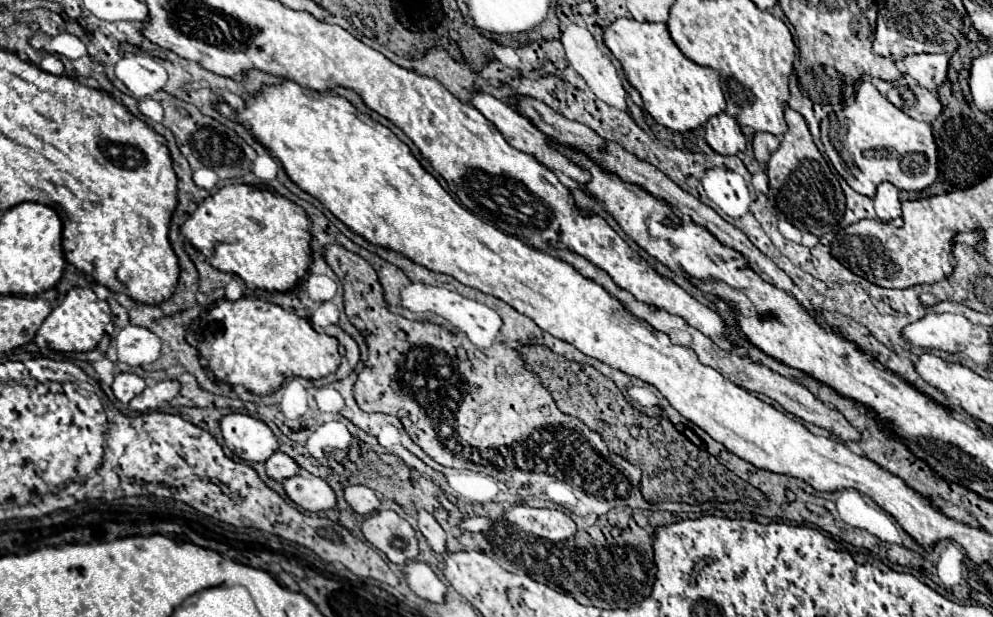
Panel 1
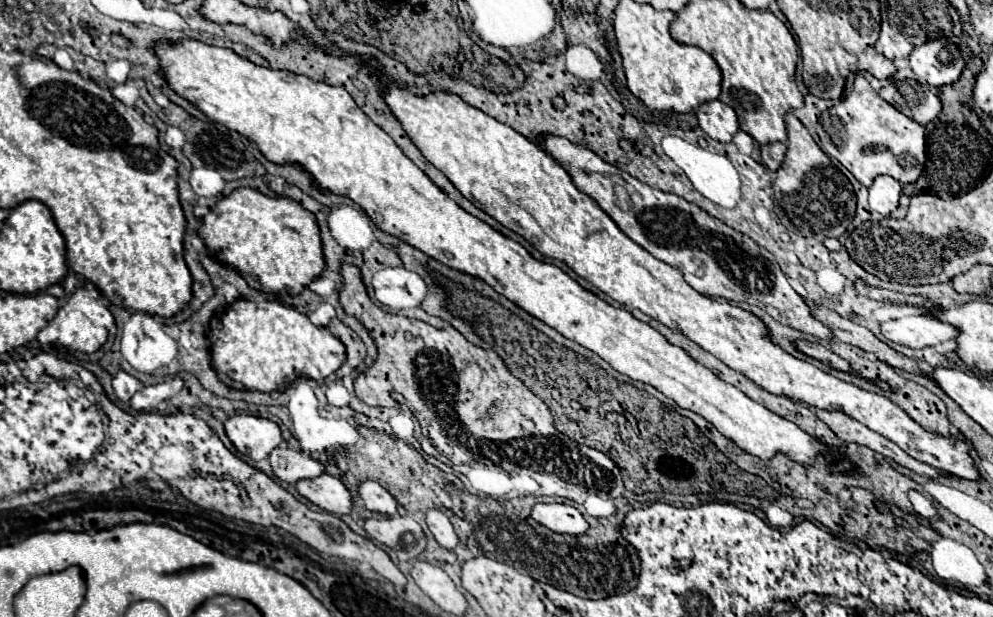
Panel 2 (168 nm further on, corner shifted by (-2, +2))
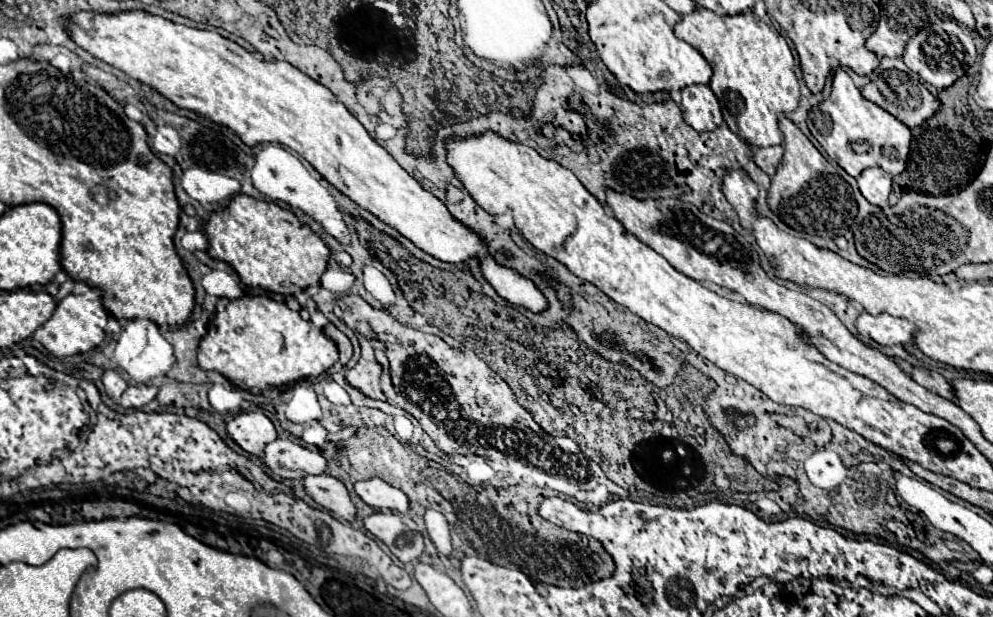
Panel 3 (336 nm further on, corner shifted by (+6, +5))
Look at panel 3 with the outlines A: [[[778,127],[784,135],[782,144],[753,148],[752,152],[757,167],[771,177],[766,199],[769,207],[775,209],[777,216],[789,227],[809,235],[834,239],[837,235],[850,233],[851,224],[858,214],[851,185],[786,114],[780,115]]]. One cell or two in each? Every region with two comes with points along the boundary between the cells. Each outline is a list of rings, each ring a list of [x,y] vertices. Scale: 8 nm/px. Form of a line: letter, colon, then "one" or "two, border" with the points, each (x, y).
A: two, border (782, 144), (782, 156), (772, 178)

